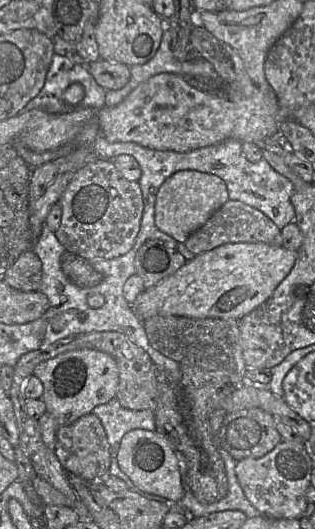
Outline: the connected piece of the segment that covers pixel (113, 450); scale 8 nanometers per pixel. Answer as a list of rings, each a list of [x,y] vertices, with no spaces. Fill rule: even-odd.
[[[117,398],[95,407],[92,413],[100,420],[105,430],[110,445],[111,460],[116,458],[121,440],[127,433],[137,429],[156,430],[153,411],[125,409]]]

